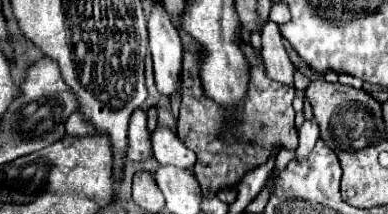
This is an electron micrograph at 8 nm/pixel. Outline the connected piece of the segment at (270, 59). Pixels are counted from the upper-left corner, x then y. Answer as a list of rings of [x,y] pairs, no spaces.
[[[267,21],[261,29],[261,57],[267,69],[267,75],[273,81],[293,85],[295,67],[283,47],[283,37],[279,33],[279,25]]]

